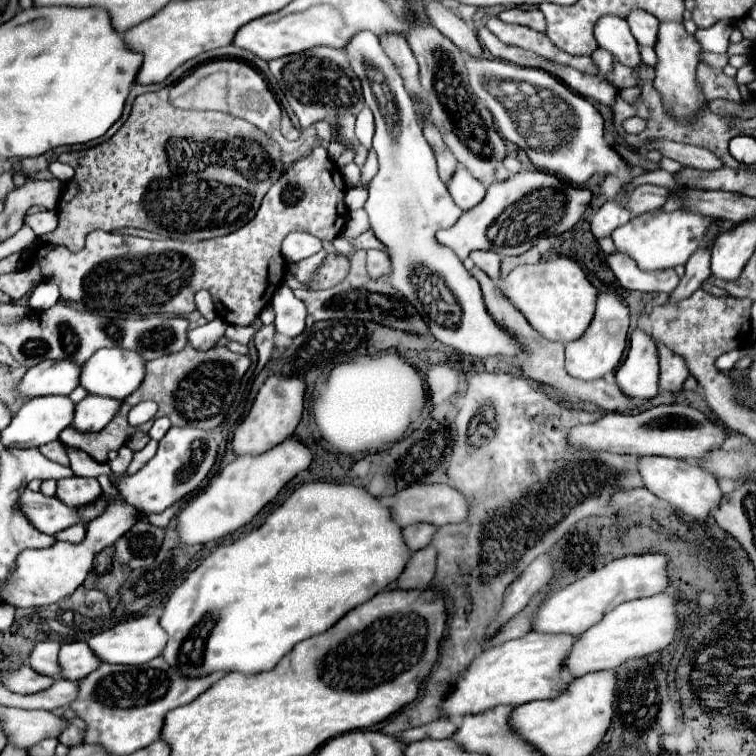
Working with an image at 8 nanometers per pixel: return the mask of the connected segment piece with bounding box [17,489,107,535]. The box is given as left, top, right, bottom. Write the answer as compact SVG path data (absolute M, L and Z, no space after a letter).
M25 489L19 495L17 505L37 531L45 535L55 535L75 523L89 523L93 517L101 515L103 507L107 505L107 499L101 497L93 507L87 505L73 511L57 497L45 497L43 493L33 493L31 489Z

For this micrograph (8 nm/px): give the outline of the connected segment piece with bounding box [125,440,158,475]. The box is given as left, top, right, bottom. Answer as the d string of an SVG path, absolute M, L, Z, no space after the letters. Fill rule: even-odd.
M150 440L142 450L135 452L125 474L131 475L139 471L141 467L154 457L157 448L158 442L156 440Z

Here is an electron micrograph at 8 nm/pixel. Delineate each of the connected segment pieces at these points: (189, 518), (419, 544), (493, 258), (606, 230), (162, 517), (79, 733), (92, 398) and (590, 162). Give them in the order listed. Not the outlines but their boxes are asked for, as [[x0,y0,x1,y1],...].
[[177,435,313,543],[403,523,439,551],[469,251,501,279],[591,197,631,239],[149,505,181,527],[59,719,85,747],[73,395,123,431],[463,53,635,185]]

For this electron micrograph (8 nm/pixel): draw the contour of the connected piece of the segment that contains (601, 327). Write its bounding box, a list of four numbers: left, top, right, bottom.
[565,293,629,381]

